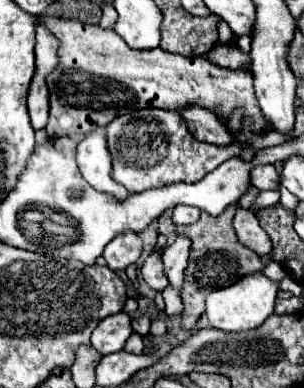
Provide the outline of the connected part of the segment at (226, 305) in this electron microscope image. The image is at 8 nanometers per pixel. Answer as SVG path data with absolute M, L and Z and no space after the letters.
M257 272L257 274L249 274L249 276L241 278L237 284L229 286L229 288L211 292L205 302L207 304L205 314L209 318L209 324L217 330L245 332L245 330L253 330L253 328L261 326L261 322L273 314L275 298L277 298L277 284L273 280L269 280L267 276L263 276L261 272Z

